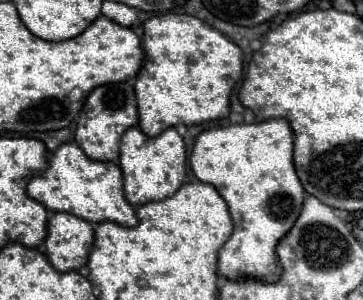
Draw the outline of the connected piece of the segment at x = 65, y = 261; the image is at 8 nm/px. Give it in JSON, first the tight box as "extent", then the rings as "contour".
{"extent":[46,213,94,271],"contour":[[[54,213],[48,221],[46,257],[58,271],[78,271],[94,245],[94,229],[72,213]]]}

